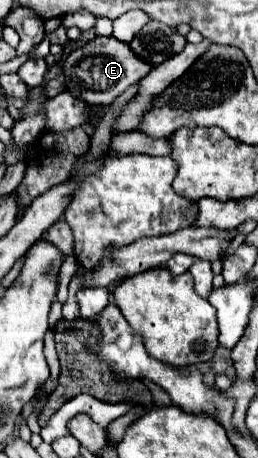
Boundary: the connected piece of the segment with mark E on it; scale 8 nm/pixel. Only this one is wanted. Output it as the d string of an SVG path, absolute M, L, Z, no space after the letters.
M96 36L92 42L70 50L62 62L66 92L70 92L78 100L84 100L90 106L112 104L112 100L118 94L122 94L130 84L144 78L150 72L150 68L150 64L142 62L132 54L128 44L116 40L114 36Z

